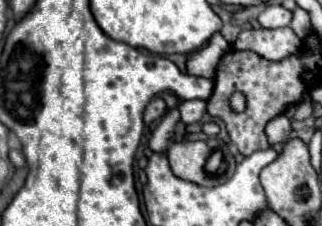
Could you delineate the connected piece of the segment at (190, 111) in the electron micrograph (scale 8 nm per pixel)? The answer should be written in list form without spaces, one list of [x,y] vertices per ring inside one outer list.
[[[187,100],[179,106],[181,110],[181,120],[185,124],[193,124],[193,122],[199,122],[201,116],[205,114],[205,106],[207,102],[205,100]]]

